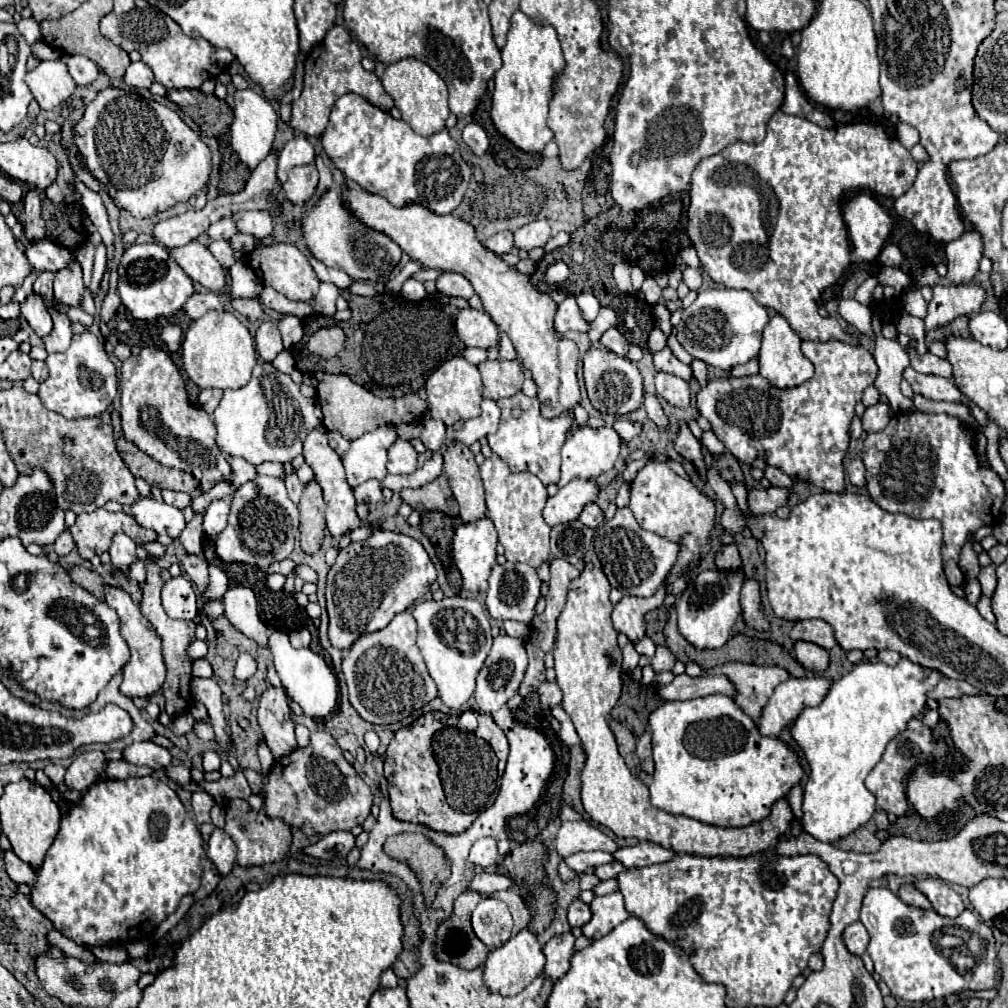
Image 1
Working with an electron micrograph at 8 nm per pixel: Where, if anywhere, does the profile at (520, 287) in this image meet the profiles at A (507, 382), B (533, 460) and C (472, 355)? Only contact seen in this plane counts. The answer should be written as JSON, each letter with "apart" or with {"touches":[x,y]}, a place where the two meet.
{"A":{"touches":[522,365]},"B":{"touches":[548,417]},"C":"apart"}

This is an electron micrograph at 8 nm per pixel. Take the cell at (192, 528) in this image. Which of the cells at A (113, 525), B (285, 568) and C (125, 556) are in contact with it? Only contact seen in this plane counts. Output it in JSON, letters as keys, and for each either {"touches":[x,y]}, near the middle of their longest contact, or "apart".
{"A":"apart","B":"apart","C":"apart"}

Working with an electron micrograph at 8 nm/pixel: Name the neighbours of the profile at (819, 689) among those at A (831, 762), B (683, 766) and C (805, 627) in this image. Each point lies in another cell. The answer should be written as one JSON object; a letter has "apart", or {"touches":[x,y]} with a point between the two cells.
{"A":{"touches":[812,706]},"B":{"touches":[764,735]},"C":"apart"}

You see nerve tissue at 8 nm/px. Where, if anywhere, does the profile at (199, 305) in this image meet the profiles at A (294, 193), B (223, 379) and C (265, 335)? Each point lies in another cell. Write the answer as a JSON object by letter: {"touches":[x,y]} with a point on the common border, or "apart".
{"A":"apart","B":{"touches":[207,312]},"C":"apart"}

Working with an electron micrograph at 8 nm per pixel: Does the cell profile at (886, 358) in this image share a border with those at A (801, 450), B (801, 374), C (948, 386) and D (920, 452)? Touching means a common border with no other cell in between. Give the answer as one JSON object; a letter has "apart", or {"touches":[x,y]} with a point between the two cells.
{"A":{"touches":[876,368]},"B":"apart","C":{"touches":[903,372]},"D":{"touches":[905,413]}}

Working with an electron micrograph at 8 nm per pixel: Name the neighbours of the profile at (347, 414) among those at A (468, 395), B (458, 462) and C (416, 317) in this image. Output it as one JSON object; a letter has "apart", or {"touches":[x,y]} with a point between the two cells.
{"A":{"touches":[425,409]},"B":"apart","C":{"touches":[366,388]}}

